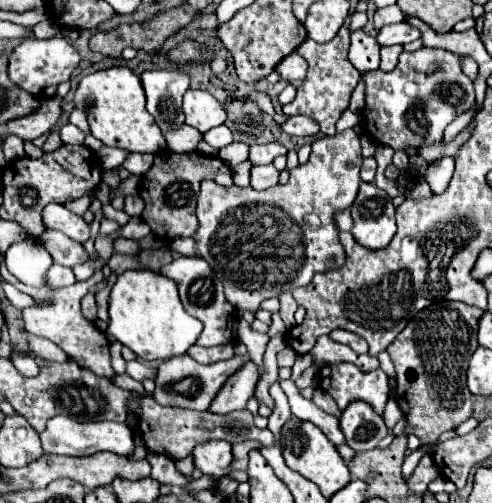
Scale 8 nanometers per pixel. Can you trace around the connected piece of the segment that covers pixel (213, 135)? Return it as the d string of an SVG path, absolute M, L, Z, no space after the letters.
M227 125L213 127L211 131L207 131L207 133L203 135L203 139L205 139L211 147L215 147L215 149L223 149L223 147L227 147L227 145L233 143L233 135L231 135L231 131L227 129Z

